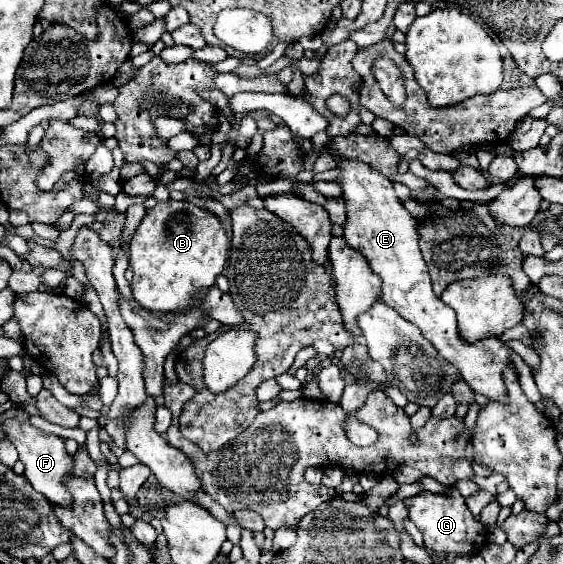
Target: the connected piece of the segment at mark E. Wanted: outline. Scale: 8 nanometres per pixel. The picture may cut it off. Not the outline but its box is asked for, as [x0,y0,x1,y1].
[338,160,512,404]

